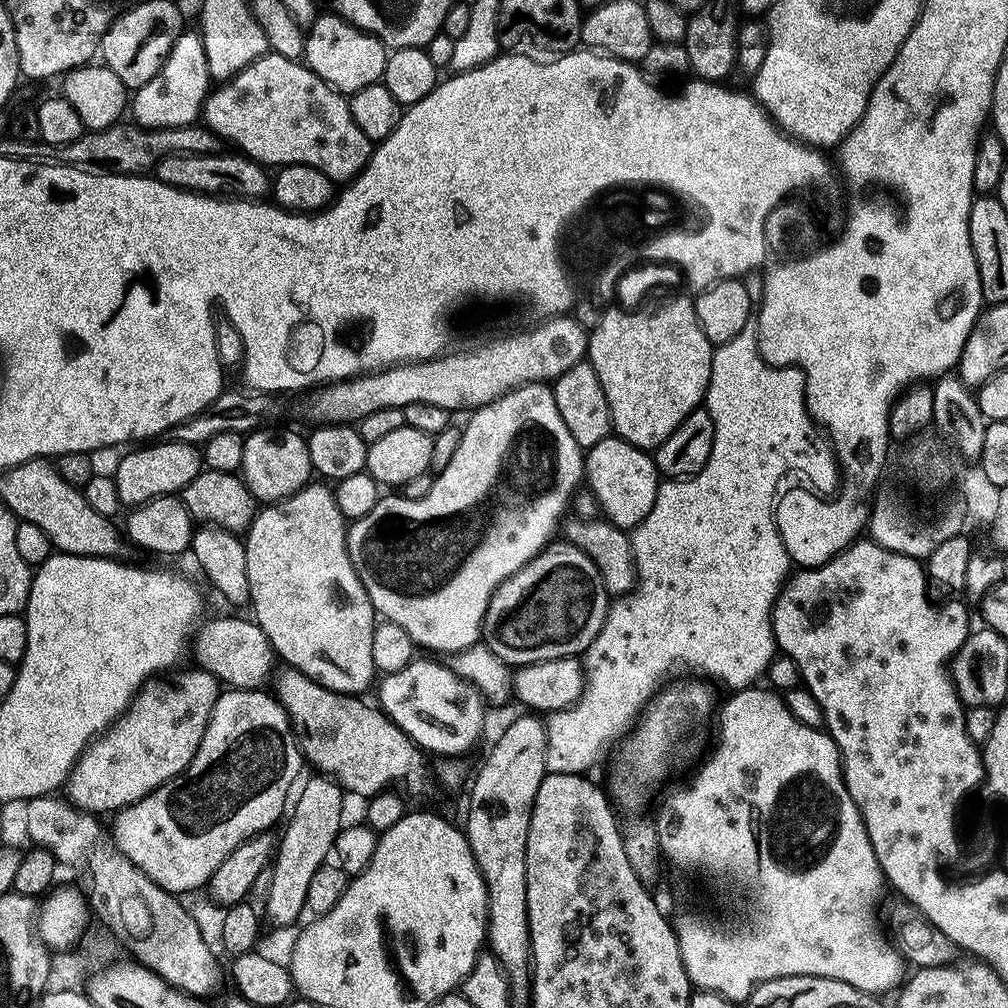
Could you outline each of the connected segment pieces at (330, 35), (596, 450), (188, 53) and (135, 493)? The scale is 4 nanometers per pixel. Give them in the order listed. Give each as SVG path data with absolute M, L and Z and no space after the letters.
M339 14L332 16L317 15L307 29L304 38L303 63L318 78L322 78L338 92L351 94L371 84L381 83L384 79L384 67L388 61L389 49L376 36L371 36Z
M609 434L605 440L587 449L584 480L587 491L594 493L600 503L600 512L611 523L625 530L635 529L636 525L648 517L650 506L654 506L654 498L662 483L655 459L645 449L634 446L615 434Z
M181 31L180 37L174 42L170 54L164 64L146 82L146 86L135 89L130 100L130 116L143 128L173 128L197 123L204 111L204 99L208 97L212 75L206 62L206 50L202 46L199 31Z
M169 439L168 444L152 442L140 446L137 452L128 452L114 469L121 505L135 506L154 496L170 496L179 493L202 471L202 452L195 444L183 444Z

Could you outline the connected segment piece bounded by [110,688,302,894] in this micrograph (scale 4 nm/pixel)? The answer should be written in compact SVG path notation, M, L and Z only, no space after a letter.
M233 688L221 691L215 706L212 707L202 742L198 746L194 758L188 763L188 769L173 780L167 780L162 786L158 786L158 790L154 790L146 798L139 800L137 804L132 804L129 808L121 808L119 812L115 813L113 820L116 821L113 822L112 828L110 826L110 835L116 848L165 891L181 894L180 892L192 892L195 888L202 887L203 884L205 887L211 881L214 870L218 870L218 866L222 866L222 862L226 862L226 858L239 844L247 844L252 837L259 836L261 832L269 831L273 827L271 824L280 815L282 815L281 817L285 815L284 803L288 800L288 791L291 790L292 783L296 779L298 779L297 781L301 779L302 753L300 743L292 732L292 724L288 720L286 710L280 705L280 701L276 699L275 695L268 693L267 696L266 693L267 691L264 690L250 688Z

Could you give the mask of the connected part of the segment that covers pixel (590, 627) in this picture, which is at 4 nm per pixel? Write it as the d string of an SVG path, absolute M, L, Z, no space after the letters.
M549 543L548 547L530 558L530 562L526 562L517 572L503 580L486 606L482 625L483 643L509 666L557 660L563 656L579 657L591 649L608 617L610 597L598 574L598 566L594 566L590 557L572 544L556 543Z

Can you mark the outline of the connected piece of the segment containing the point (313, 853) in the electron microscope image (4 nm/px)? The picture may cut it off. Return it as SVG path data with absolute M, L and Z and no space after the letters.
M312 774L308 781L303 781L304 789L296 800L296 809L287 817L288 825L284 828L284 837L278 840L274 863L270 868L272 881L268 884L268 901L263 911L266 920L284 928L292 924L300 915L305 915L310 890L310 878L333 855L336 847L336 835L340 833L339 814L343 791L334 779L323 774Z

